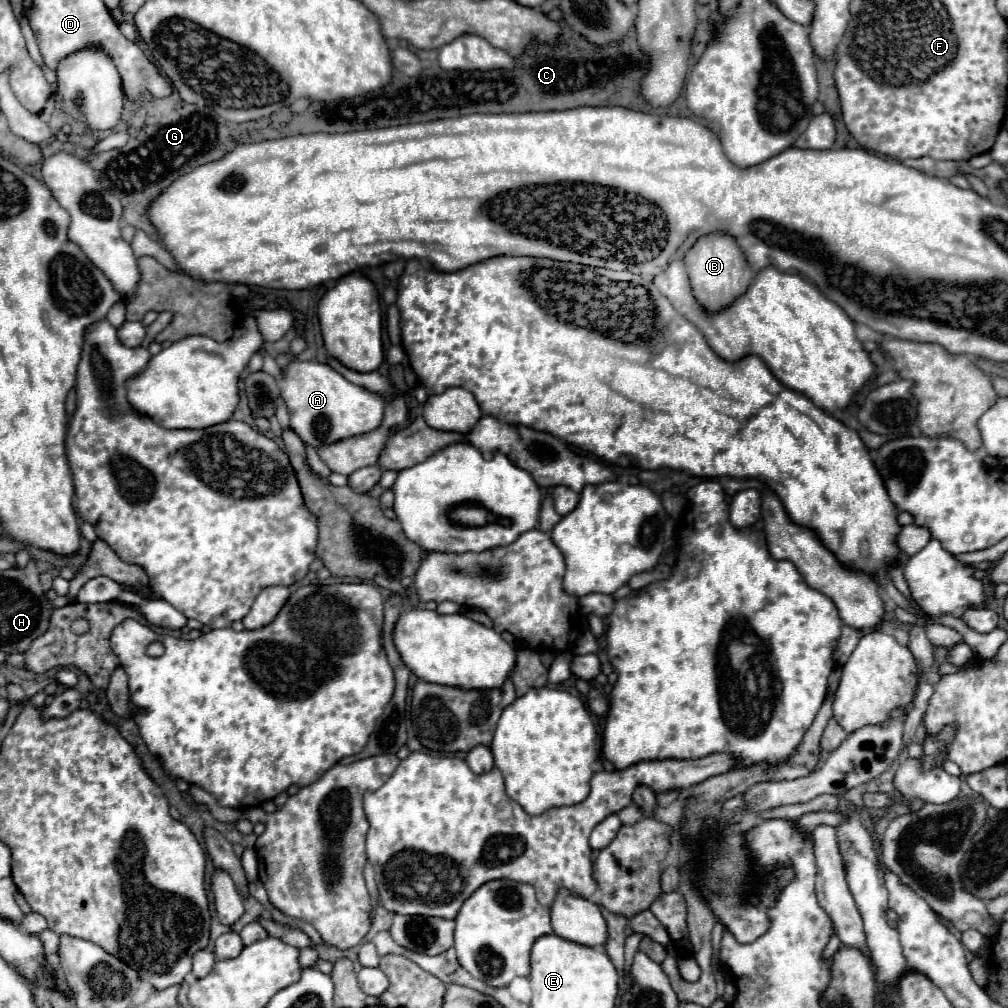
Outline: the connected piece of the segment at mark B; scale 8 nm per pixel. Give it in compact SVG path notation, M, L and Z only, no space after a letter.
M712 232L712 234L700 236L686 252L684 264L688 268L692 290L698 302L708 312L716 312L728 306L730 302L734 302L734 298L738 298L754 278L754 270L750 268L744 252L738 248L738 242L734 240L734 236L726 232Z

